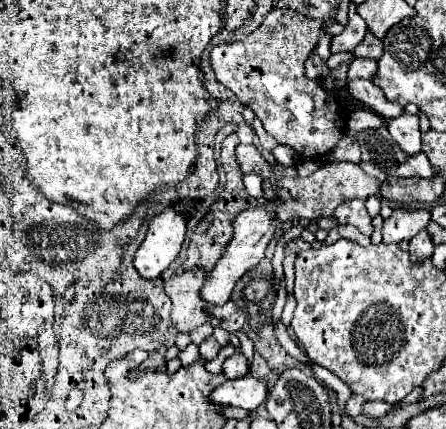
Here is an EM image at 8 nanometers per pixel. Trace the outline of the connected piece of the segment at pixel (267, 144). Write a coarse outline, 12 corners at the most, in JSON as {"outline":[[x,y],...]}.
{"outline":[[254,119],[254,129],[266,151],[278,145],[272,135],[266,133],[262,121]]}

